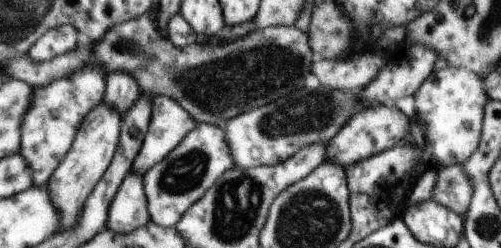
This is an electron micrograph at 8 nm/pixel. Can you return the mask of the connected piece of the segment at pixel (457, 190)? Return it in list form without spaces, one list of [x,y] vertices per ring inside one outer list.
[[[462,163],[437,170],[432,198],[438,205],[454,211],[461,218],[465,217],[472,201],[472,185]]]

